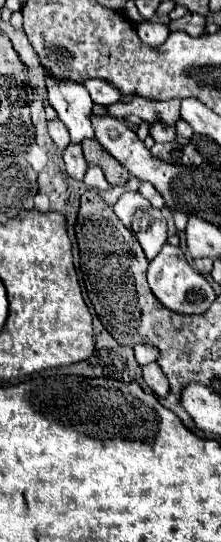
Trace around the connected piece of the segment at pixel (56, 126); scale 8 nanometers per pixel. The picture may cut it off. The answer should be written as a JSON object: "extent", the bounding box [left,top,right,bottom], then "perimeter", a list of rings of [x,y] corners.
{"extent":[48,118,70,150],"perimeter":[[[56,118],[56,120],[50,120],[50,122],[48,122],[48,132],[50,132],[50,136],[52,136],[54,144],[56,144],[60,150],[64,150],[64,148],[70,144],[68,130],[64,128],[64,122],[62,122],[60,118]]]}

